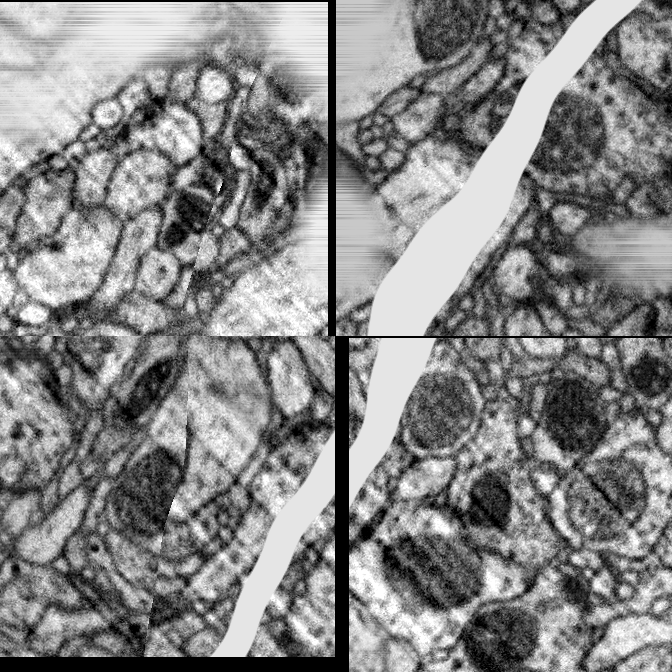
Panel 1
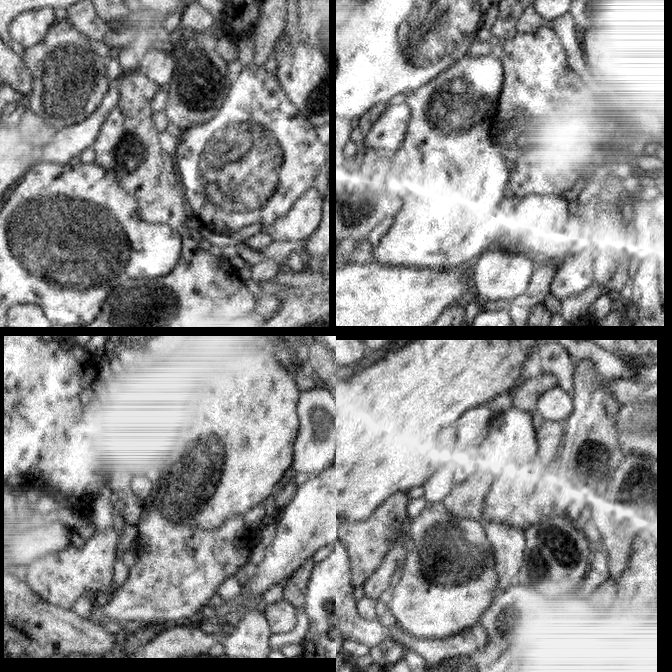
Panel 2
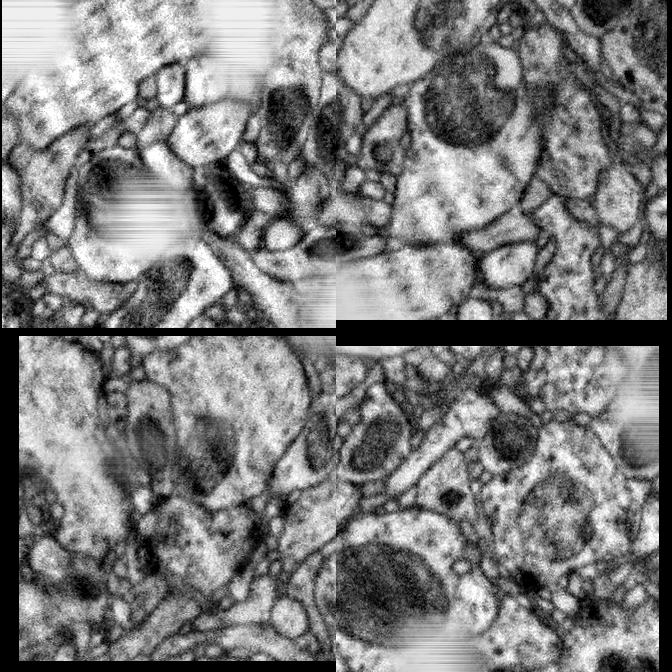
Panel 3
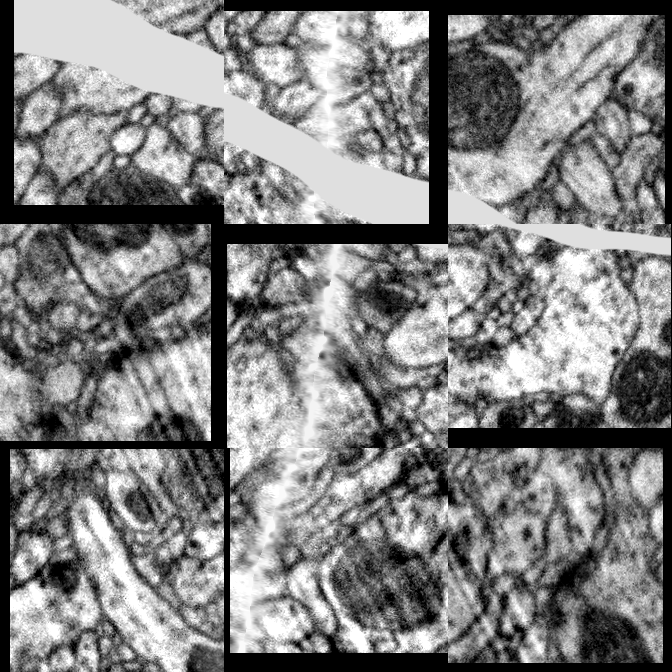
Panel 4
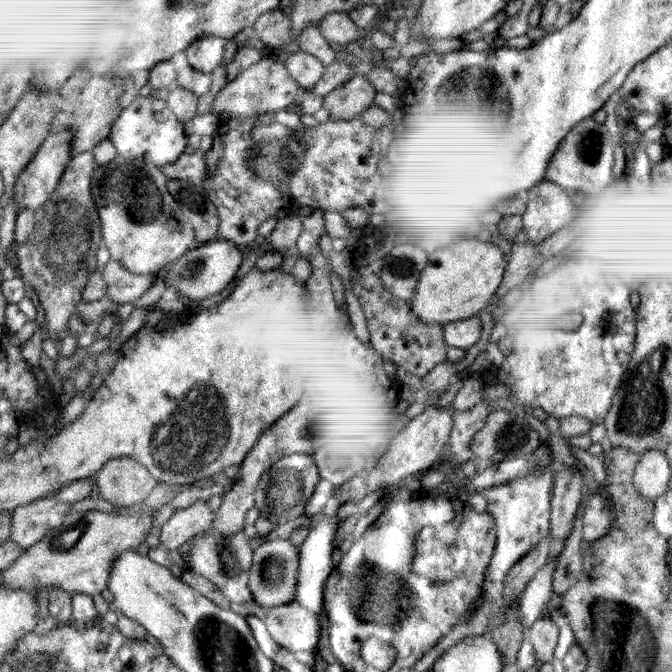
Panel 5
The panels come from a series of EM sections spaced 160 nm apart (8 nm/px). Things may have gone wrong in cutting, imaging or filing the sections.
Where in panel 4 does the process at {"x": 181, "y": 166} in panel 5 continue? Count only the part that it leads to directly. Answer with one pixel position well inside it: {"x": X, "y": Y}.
{"x": 210, "y": 175}

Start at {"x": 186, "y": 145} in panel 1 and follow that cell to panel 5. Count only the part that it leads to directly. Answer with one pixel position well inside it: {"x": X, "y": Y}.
{"x": 205, "y": 54}

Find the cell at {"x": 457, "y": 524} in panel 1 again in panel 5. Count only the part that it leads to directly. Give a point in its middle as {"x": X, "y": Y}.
{"x": 373, "y": 594}

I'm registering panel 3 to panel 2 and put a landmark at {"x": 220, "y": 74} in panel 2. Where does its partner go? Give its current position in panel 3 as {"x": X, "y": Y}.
{"x": 538, "y": 425}

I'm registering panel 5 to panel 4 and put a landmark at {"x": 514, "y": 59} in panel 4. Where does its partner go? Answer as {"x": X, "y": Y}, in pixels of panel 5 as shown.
{"x": 516, "y": 65}

